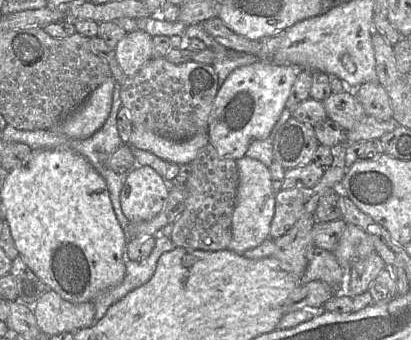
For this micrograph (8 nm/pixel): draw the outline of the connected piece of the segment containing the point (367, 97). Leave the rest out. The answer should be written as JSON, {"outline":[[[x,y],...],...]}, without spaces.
{"outline":[[[378,81],[364,83],[355,90],[366,116],[381,121],[392,121],[393,110],[390,97]]]}

